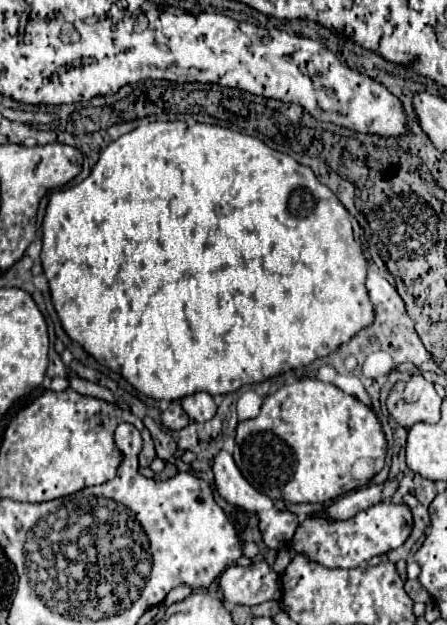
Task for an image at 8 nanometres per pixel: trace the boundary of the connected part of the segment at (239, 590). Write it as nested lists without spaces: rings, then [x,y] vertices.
[[[258,561],[248,567],[228,567],[220,575],[218,587],[226,603],[248,607],[282,597],[282,585],[278,581],[278,575],[270,569],[266,561]]]

